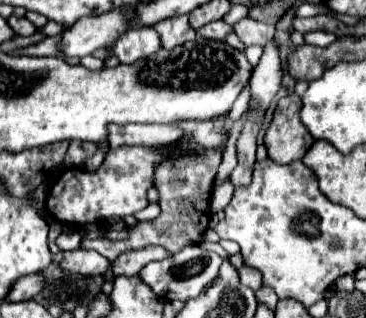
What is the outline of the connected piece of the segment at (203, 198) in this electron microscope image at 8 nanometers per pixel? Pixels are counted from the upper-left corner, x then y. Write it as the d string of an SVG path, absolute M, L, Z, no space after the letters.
M211 154L211 158L187 158L187 162L167 162L159 166L159 174L155 174L155 188L159 190L159 206L161 214L159 218L151 222L139 222L135 228L131 228L129 238L123 242L113 242L105 238L83 238L81 248L95 250L107 260L115 260L119 254L127 250L145 248L149 244L159 244L169 248L173 254L179 252L183 246L197 244L203 232L209 226L209 196L213 192L213 182L217 174L217 166L221 164L221 154Z

